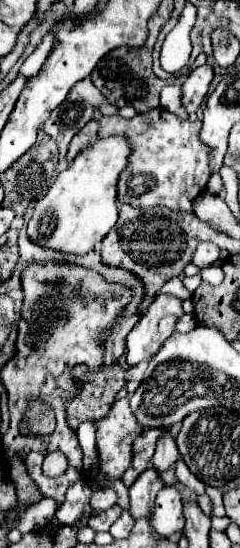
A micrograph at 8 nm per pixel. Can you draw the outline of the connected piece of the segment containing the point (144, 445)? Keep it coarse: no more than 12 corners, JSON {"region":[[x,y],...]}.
{"region":[[145,429],[133,443],[133,465],[121,477],[125,487],[151,465],[163,429]]}

